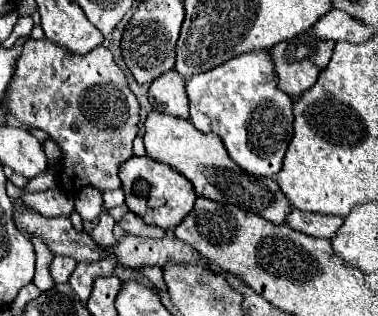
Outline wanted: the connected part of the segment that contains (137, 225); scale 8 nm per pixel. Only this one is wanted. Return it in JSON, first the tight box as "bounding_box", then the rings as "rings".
{"bounding_box":[120,212,166,238],"rings":[[[126,212],[124,218],[120,220],[120,226],[134,236],[142,236],[142,238],[164,238],[166,230],[158,228],[158,226],[148,226],[142,218],[138,218],[134,212]]]}

